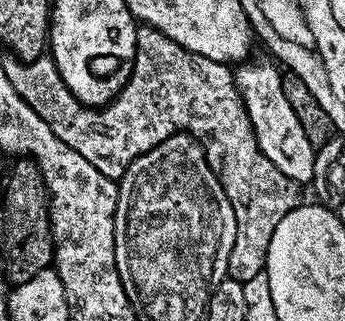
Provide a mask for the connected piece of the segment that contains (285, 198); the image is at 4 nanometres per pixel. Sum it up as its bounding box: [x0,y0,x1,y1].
[228,172,302,282]

